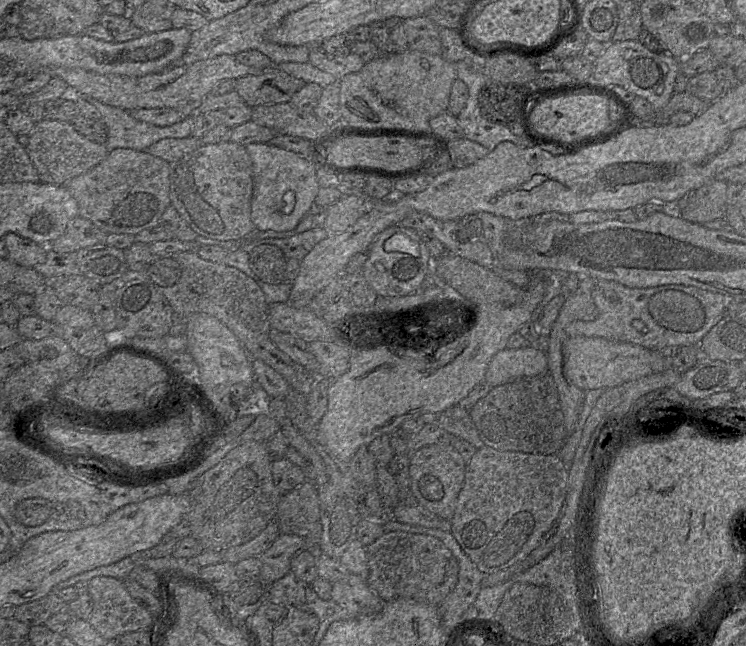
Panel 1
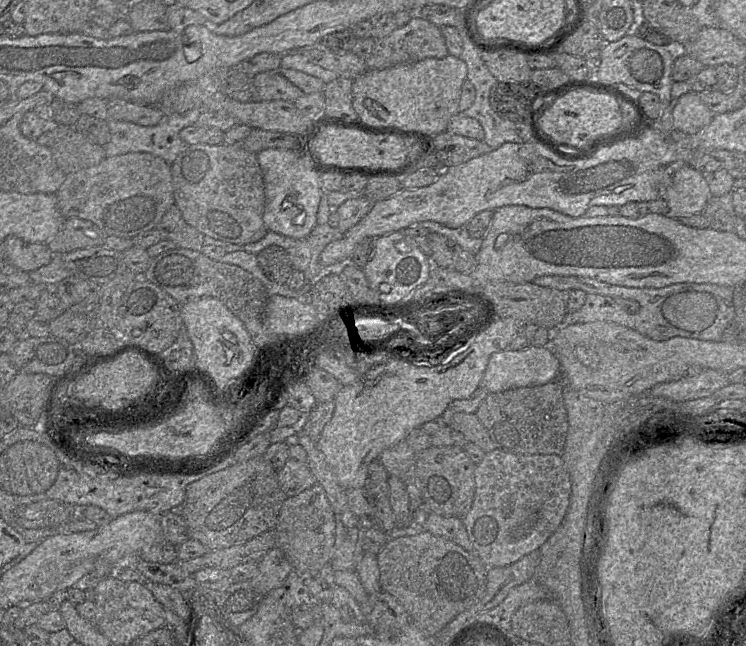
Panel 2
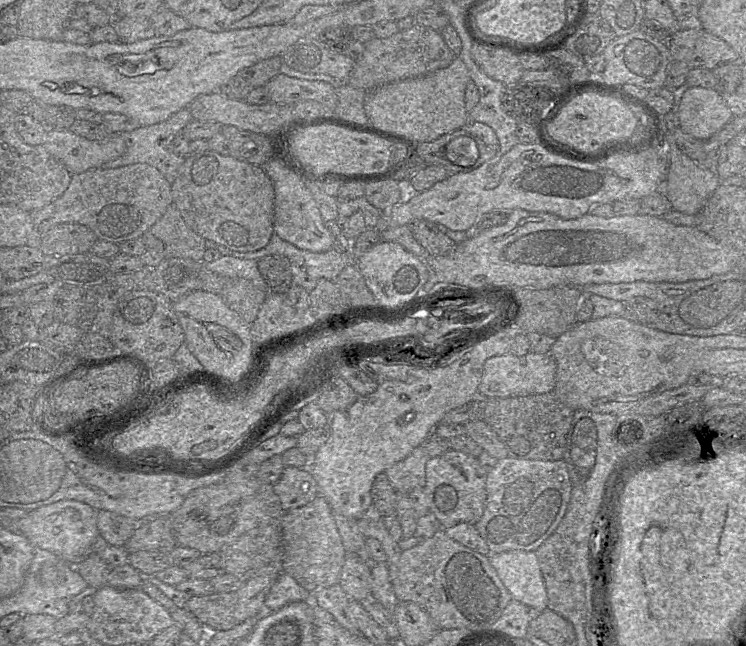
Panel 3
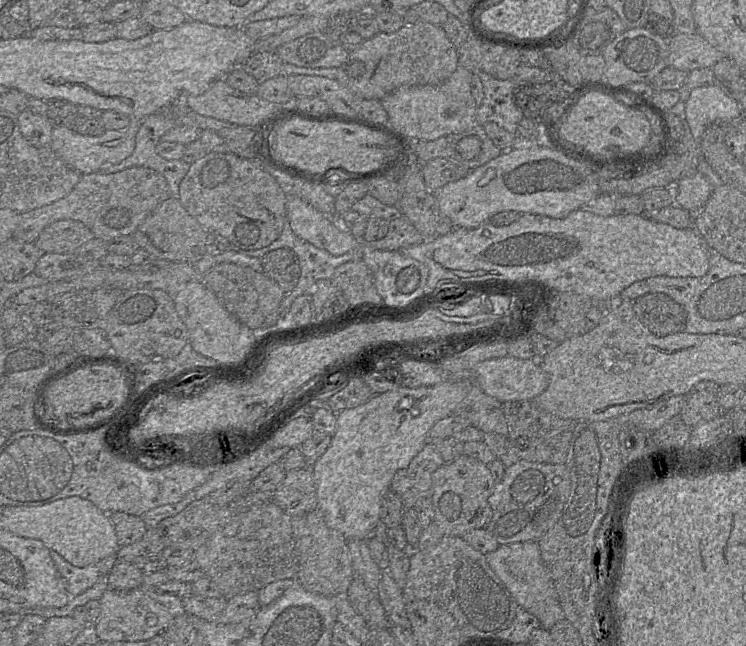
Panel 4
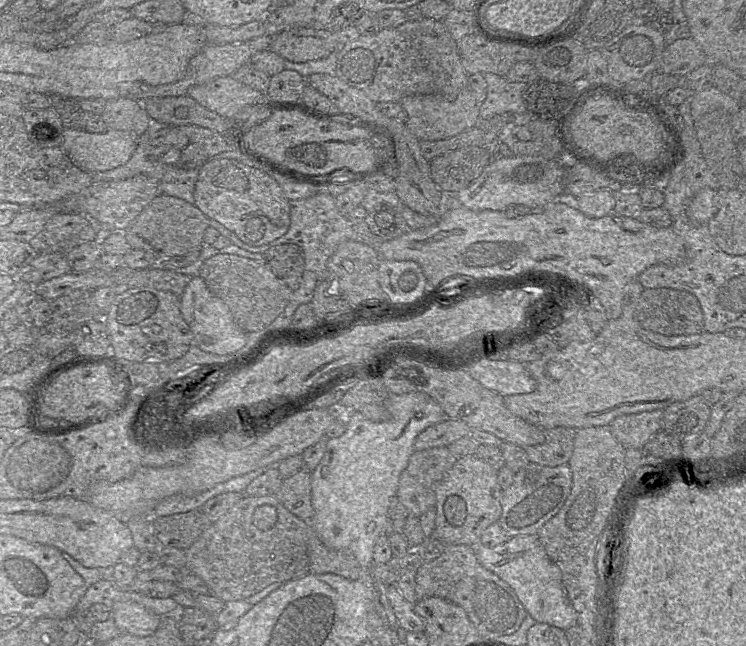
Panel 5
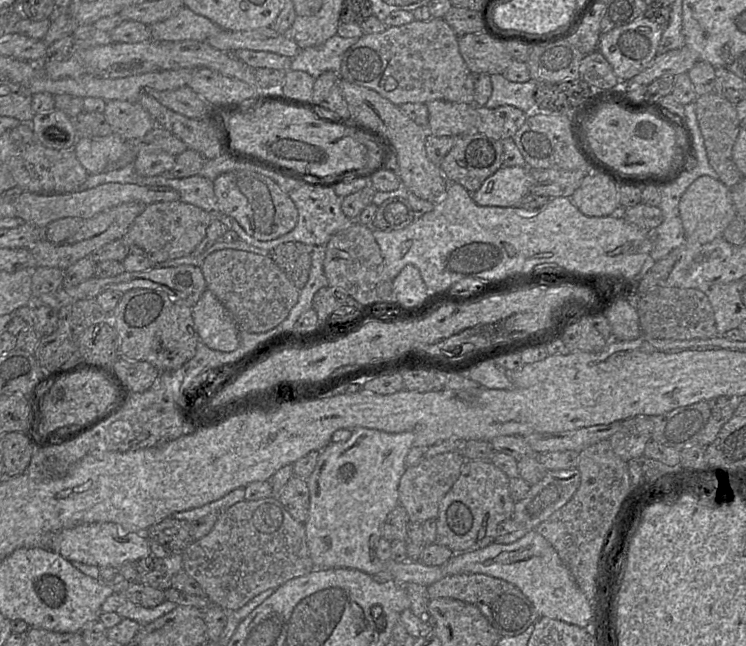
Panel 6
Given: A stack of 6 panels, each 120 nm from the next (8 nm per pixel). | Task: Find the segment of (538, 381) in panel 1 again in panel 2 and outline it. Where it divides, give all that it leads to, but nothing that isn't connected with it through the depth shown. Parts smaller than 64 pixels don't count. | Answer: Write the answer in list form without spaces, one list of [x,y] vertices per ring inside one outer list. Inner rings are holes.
[[[560,377],[540,386],[489,393],[475,415],[487,430],[496,449],[523,455],[561,455],[568,430],[563,390],[564,382]]]

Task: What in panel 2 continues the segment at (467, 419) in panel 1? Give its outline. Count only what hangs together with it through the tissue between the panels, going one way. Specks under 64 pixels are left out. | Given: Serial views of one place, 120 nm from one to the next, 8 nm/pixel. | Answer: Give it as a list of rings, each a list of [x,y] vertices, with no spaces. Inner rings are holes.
[[[448,408],[441,417],[446,426],[462,433],[468,442],[477,445],[485,453],[496,449],[487,430],[475,414],[457,412]]]

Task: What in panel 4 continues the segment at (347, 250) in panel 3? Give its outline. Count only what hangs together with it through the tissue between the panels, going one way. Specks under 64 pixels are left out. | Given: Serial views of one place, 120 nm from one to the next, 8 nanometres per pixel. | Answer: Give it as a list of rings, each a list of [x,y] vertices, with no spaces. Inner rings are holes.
[[[286,219],[286,222],[284,224],[283,231],[281,232],[280,236],[273,241],[270,245],[263,247],[261,249],[257,250],[245,250],[242,249],[234,244],[232,244],[228,239],[225,237],[214,234],[215,235],[215,242],[221,243],[226,247],[226,250],[231,250],[236,253],[249,256],[249,257],[257,257],[262,258],[264,255],[269,253],[272,250],[277,250],[280,248],[289,248],[291,249],[295,255],[297,256],[298,263],[300,266],[300,277],[298,280],[297,285],[294,287],[294,289],[290,293],[285,293],[284,298],[281,301],[281,304],[279,306],[279,315],[288,312],[290,309],[290,306],[292,305],[293,301],[301,295],[305,294],[312,294],[313,289],[315,288],[316,282],[318,280],[322,279],[330,279],[334,273],[334,270],[340,266],[343,263],[352,261],[354,259],[360,259],[358,258],[357,252],[348,252],[346,254],[340,255],[340,256],[334,256],[327,252],[326,250],[319,249],[312,245],[311,243],[301,239],[295,233],[292,231],[289,222]]]

